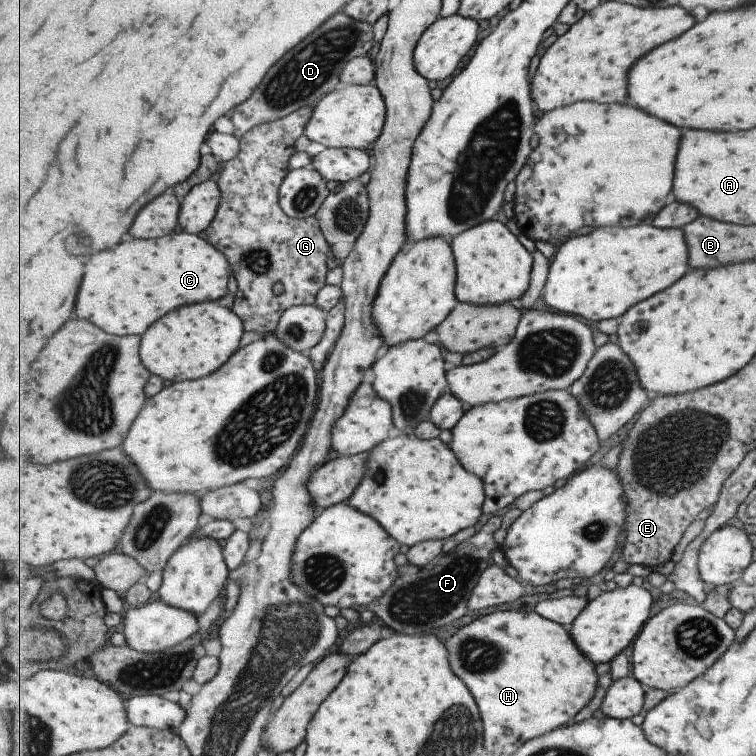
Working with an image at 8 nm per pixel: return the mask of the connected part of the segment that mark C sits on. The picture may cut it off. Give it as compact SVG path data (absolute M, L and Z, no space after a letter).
M175 232L157 240L131 240L115 250L95 254L85 266L77 316L109 334L147 333L160 318L185 305L218 301L229 293L232 264L216 246L197 234Z

